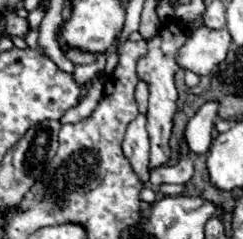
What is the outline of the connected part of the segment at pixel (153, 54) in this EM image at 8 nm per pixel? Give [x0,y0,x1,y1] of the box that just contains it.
[137,19,187,167]

